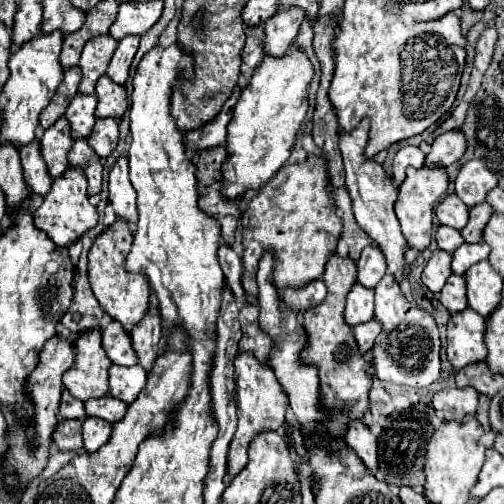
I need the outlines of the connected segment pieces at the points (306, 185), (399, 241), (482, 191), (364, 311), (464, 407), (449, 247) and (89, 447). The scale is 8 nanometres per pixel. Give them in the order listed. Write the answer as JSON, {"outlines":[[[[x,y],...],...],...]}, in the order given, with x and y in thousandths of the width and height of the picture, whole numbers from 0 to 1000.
{"outlines":[[[[617,308],[601,323],[562,327],[546,351],[526,363],[514,383],[494,399],[482,419],[482,569],[490,585],[510,593],[506,538],[522,502],[546,502],[546,565],[562,569],[601,569],[605,562],[633,554],[641,546],[649,510],[665,498],[669,474],[677,466],[677,435],[669,431],[669,411],[649,379],[653,347],[649,319],[641,312]]],[[[720,236],[708,252],[696,260],[673,260],[673,296],[681,308],[681,327],[688,343],[688,379],[700,395],[700,419],[712,450],[728,458],[728,466],[756,490],[772,542],[784,546],[784,554],[796,562],[804,558],[804,526],[800,526],[800,494],[808,490],[792,438],[784,431],[784,399],[788,399],[788,375],[776,363],[776,351],[764,343],[756,323],[748,323],[740,312],[724,312],[724,288],[732,272],[732,236]]],[[[931,319],[915,327],[903,355],[903,383],[919,395],[927,411],[962,399],[970,375],[986,371],[986,351],[954,319]]],[[[704,562],[688,585],[681,629],[692,649],[704,649],[712,641],[740,633],[740,577]]],[[[938,768],[923,772],[879,772],[859,784],[855,808],[875,831],[915,831],[923,823],[942,823],[950,780]]],[[[871,450],[867,454],[867,486],[871,486],[871,494],[879,494],[879,498],[887,498],[887,502],[899,502],[915,482],[919,482],[919,470],[915,470],[915,462],[907,458],[907,454],[899,454],[899,450]]],[[[173,827],[165,835],[165,887],[169,895],[185,899],[196,895],[200,883],[208,883],[220,867],[220,843],[192,827]]]]}

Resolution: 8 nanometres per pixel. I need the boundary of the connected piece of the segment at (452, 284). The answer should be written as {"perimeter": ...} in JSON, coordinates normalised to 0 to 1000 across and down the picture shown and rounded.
{"perimeter":[[[895,546],[883,562],[883,569],[875,573],[871,597],[875,605],[891,617],[891,621],[907,621],[919,617],[927,609],[927,593],[923,593],[923,554],[911,546]]]}

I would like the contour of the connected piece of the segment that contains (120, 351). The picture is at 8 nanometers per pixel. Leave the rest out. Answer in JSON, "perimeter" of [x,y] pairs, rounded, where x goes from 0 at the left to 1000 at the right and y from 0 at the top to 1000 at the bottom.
{"perimeter":[[[220,637],[200,657],[200,669],[204,669],[204,692],[228,724],[244,724],[244,728],[272,724],[272,708],[268,708],[268,696],[260,688],[260,669],[248,661],[240,641]]]}

